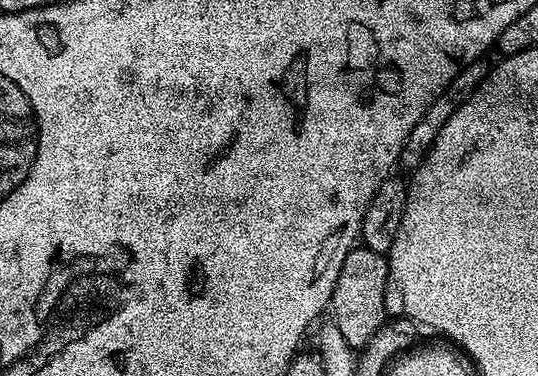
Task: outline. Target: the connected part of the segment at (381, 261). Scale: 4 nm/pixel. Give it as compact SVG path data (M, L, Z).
M362 246L352 248L341 262L341 274L331 291L330 315L341 330L345 342L356 350L361 350L384 327L389 309L385 306L385 286L387 285L387 257L382 252L374 252Z

